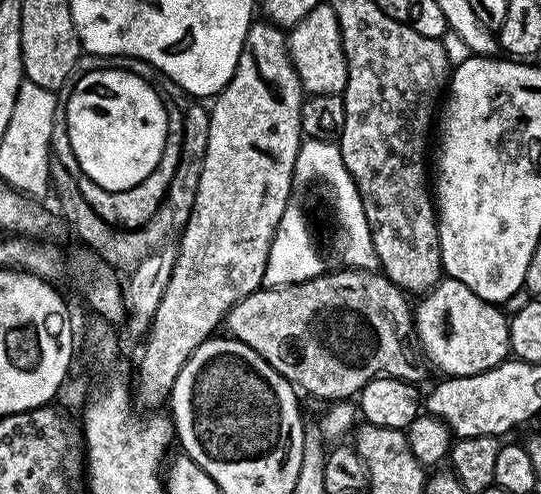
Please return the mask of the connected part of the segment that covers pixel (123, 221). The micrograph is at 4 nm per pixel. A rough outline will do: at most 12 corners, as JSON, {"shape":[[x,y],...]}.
{"shape":[[167,107],[161,161],[141,184],[109,191],[87,176],[79,188],[107,224],[141,228],[176,173],[184,110]]}

